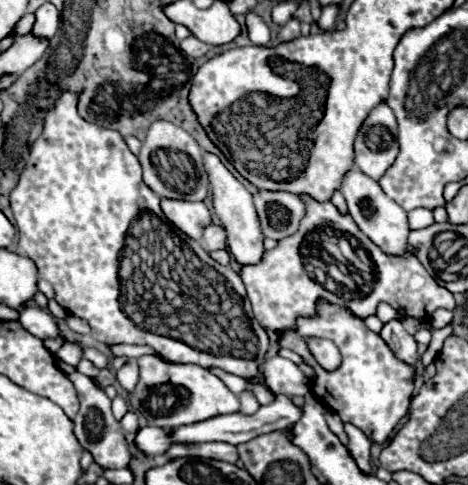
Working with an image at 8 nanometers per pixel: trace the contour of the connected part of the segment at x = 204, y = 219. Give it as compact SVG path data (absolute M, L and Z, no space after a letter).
M162 198L162 212L180 232L192 240L200 240L204 228L212 224L210 210L204 206L204 202Z

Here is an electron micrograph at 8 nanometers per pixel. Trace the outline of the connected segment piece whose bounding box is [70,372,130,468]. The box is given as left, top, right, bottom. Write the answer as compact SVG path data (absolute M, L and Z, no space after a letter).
M74 372L70 374L70 380L78 392L78 400L80 400L80 410L74 418L74 434L78 438L78 442L82 444L82 448L90 450L94 456L94 462L98 462L104 468L126 468L130 462L130 452L124 440L124 430L120 426L120 422L114 420L112 410L110 410L110 398L104 394L104 390L100 390L92 378Z

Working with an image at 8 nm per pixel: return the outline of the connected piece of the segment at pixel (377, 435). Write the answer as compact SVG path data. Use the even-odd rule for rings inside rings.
M318 302L318 314L314 318L300 318L298 332L280 334L280 346L300 354L316 372L312 392L322 404L338 412L342 422L350 422L360 428L374 444L384 444L396 424L406 416L412 390L414 390L414 368L400 362L386 342L370 332L366 324L348 314L344 308L328 302ZM306 338L328 338L342 352L342 364L336 370L324 370L310 354Z

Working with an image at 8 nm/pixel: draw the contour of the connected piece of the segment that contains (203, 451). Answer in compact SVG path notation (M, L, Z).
M206 442L206 444L172 444L162 460L176 460L178 456L194 456L194 458L214 458L224 462L236 462L238 452L236 446L226 442Z

